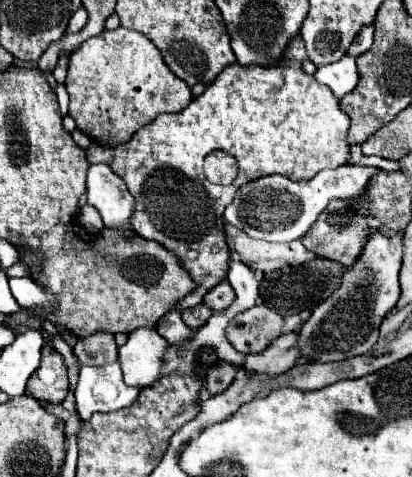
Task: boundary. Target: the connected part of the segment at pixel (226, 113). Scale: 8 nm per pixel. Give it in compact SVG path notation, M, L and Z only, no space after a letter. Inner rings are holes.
M297 35L291 41L291 49L287 49L287 61L283 65L273 65L271 69L263 67L243 67L243 65L229 65L219 73L219 77L205 89L205 93L193 99L183 111L179 113L163 113L145 129L139 129L129 143L117 147L101 147L91 145L87 149L89 163L105 163L109 165L129 187L131 195L135 197L135 217L133 229L137 235L145 239L153 239L163 247L171 249L179 255L183 267L189 271L197 289L189 293L177 309L189 309L203 301L203 295L217 285L227 269L229 269L229 247L223 235L223 209L233 201L235 191L253 179L263 175L285 175L289 179L311 179L321 169L335 169L349 161L347 153L347 131L349 131L349 117L339 109L337 99L333 93L315 81L313 75L303 73L299 61L307 59L303 39ZM221 149L237 159L239 175L237 179L223 187L213 185L203 175L203 159L211 151Z

